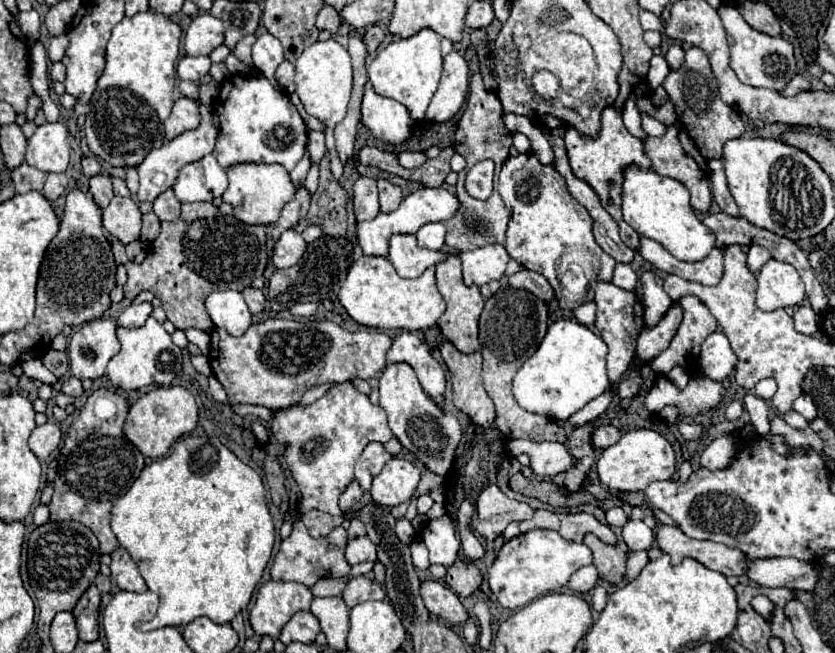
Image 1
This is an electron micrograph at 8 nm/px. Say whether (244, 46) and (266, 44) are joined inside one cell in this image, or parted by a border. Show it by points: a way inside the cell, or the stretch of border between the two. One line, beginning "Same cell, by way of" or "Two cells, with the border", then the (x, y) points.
Two cells, with the border (257, 38), (256, 43), (253, 45), (252, 48), (252, 60), (253, 65), (257, 68), (258, 73)

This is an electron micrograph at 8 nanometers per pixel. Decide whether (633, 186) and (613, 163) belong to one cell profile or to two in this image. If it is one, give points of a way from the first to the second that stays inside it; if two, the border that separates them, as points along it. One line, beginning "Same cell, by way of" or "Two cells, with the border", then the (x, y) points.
Two cells, with the border (641, 237), (623, 219), (622, 192), (624, 170), (628, 166), (633, 165), (639, 166), (644, 170), (651, 169)

